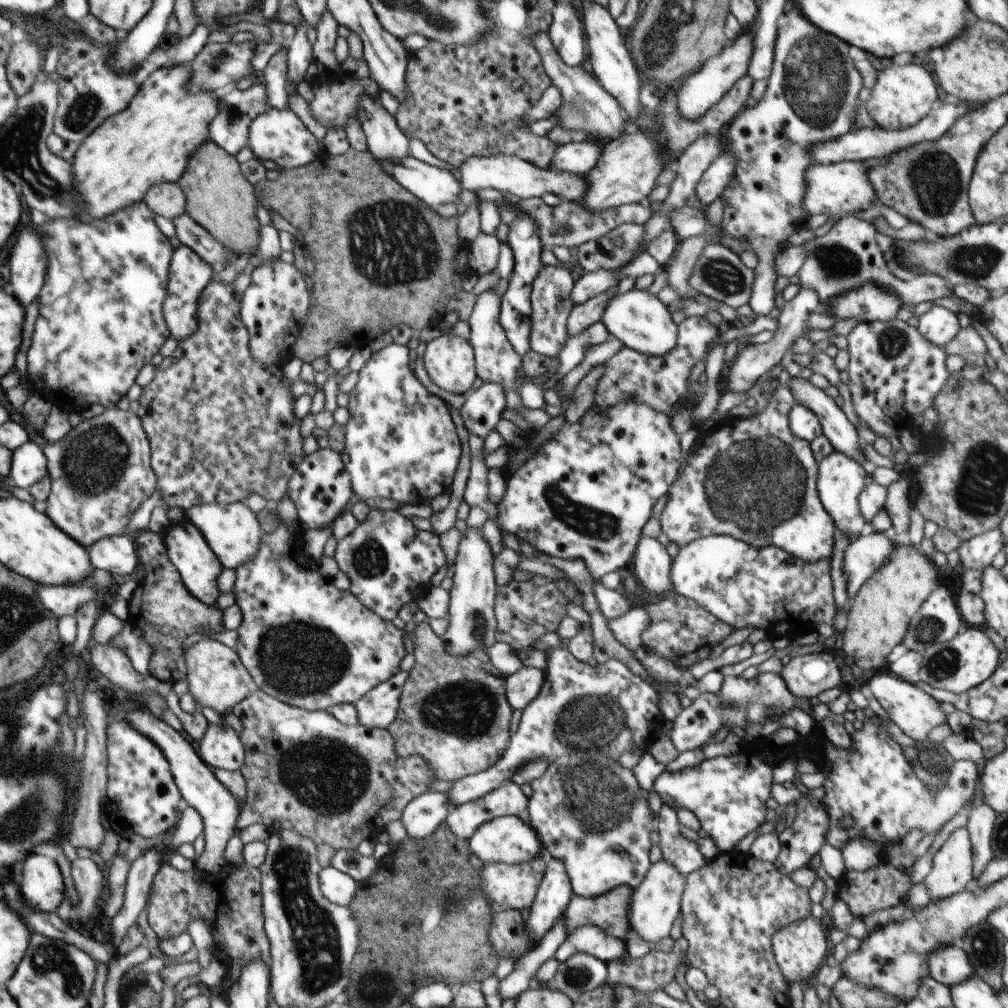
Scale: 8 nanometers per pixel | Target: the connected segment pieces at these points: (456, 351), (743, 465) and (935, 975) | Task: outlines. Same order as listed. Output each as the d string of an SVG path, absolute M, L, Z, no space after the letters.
M442 333L426 345L422 360L433 384L446 392L464 395L472 389L477 374L469 340Z
M783 368L778 377L779 385L769 396L764 412L747 419L740 417L734 424L718 424L702 432L690 448L687 464L669 485L667 502L659 518L661 532L680 548L698 538L730 535L758 548L782 548L790 556L808 562L832 558L835 522L818 496L819 466L810 450L810 443L796 438L788 422L790 410L798 405L790 392L790 380L792 377Z
M942 946L932 952L932 956L928 956L928 970L930 978L948 987L976 977L968 954L956 946Z

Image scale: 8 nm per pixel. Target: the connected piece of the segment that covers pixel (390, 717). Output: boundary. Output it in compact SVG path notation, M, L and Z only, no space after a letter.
M400 671L390 680L385 680L361 696L355 704L358 725L387 729L398 716L402 688L408 678L410 678L410 672Z

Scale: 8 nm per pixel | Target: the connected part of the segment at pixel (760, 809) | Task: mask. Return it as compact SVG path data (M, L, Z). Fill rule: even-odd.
M748 754L732 755L730 758L719 756L707 759L698 766L686 767L680 771L664 771L654 780L653 791L658 794L663 804L670 805L676 811L678 808L690 810L700 821L701 828L716 842L721 852L729 852L734 846L754 830L758 830L766 822L765 802L770 795L772 769L774 765Z

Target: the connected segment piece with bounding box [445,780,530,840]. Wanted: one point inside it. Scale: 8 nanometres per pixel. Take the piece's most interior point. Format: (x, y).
(508, 800)

